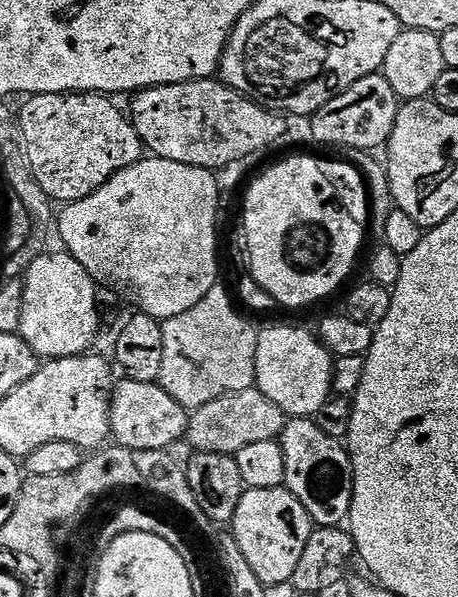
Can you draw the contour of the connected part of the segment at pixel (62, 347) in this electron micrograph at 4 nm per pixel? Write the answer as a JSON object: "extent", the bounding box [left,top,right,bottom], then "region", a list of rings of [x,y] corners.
{"extent":[18,251,100,360],"region":[[[41,251],[22,277],[24,297],[18,335],[32,347],[37,357],[48,360],[85,355],[100,328],[96,281],[68,251],[59,251]]]}

